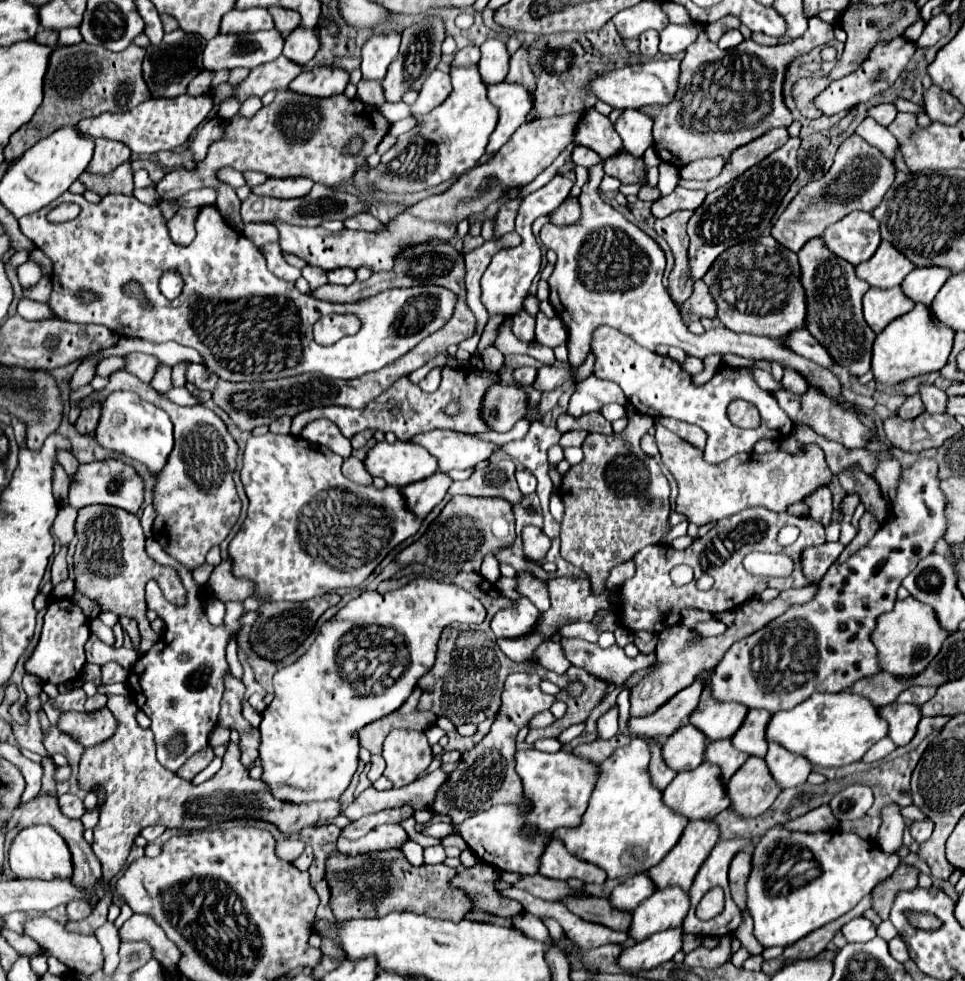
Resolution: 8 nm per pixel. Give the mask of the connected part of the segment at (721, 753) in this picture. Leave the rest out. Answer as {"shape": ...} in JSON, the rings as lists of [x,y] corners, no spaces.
{"shape":[[[722,739],[722,741],[710,741],[706,745],[706,753],[704,753],[704,761],[706,763],[714,763],[720,767],[722,771],[722,781],[726,783],[748,759],[750,755],[740,753],[732,747],[730,739]]]}

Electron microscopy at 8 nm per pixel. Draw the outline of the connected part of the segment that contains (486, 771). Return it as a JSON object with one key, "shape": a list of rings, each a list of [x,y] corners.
{"shape":[[[512,673],[506,679],[504,693],[502,693],[502,707],[498,711],[498,717],[494,719],[490,733],[474,747],[468,749],[462,757],[460,767],[450,775],[446,785],[436,795],[436,801],[432,805],[438,813],[448,813],[452,817],[454,825],[460,825],[468,817],[490,809],[492,805],[504,803],[504,805],[518,805],[524,813],[532,809],[528,805],[528,799],[522,791],[522,781],[518,773],[514,771],[514,751],[516,751],[516,733],[540,711],[550,709],[554,703],[552,695],[542,693],[540,689],[540,677],[536,673]]]}

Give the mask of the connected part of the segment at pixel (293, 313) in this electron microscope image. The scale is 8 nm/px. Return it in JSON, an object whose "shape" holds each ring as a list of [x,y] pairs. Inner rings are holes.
{"shape":[[[68,191],[64,193],[64,197],[60,197],[60,201],[78,203],[82,207],[80,215],[66,223],[50,223],[48,213],[56,207],[52,201],[48,209],[40,209],[36,213],[30,213],[28,217],[18,219],[22,233],[32,239],[32,243],[42,249],[54,265],[54,293],[50,295],[48,305],[56,311],[56,315],[60,319],[76,323],[100,323],[112,329],[114,333],[126,337],[140,337],[152,343],[176,341],[180,345],[192,347],[202,355],[204,367],[222,377],[224,381],[268,381],[280,377],[294,377],[296,373],[310,371],[322,373],[332,379],[362,377],[370,371],[382,369],[388,363],[394,363],[398,357],[416,347],[422,339],[442,329],[452,319],[452,311],[458,301],[458,295],[436,285],[388,289],[358,303],[344,305],[304,295],[294,287],[294,283],[278,279],[274,273],[268,271],[266,259],[260,249],[252,241],[248,241],[240,231],[232,229],[214,203],[200,207],[196,219],[196,239],[188,247],[182,247],[170,239],[160,209],[140,203],[134,195],[112,193],[102,197],[100,203],[90,203],[82,195]],[[160,271],[178,271],[182,275],[184,289],[180,297],[170,301],[160,293]],[[128,281],[140,281],[146,295],[150,297],[150,309],[122,293],[122,287]],[[84,291],[92,293],[94,299],[86,301],[82,297]],[[332,313],[356,315],[362,321],[362,327],[354,337],[344,337],[330,347],[322,347],[312,339],[312,325],[320,317]]]}

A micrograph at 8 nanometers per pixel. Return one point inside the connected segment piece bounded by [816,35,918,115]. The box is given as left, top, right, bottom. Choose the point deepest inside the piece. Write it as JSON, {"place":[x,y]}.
{"place":[885,62]}

